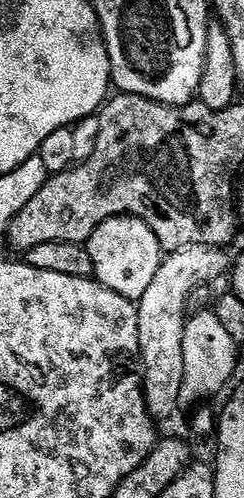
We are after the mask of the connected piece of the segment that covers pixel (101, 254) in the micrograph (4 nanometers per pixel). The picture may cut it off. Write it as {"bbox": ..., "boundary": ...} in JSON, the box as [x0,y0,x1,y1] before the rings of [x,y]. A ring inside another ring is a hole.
{"bbox":[85,215,165,302],"boundary":[[[136,215],[111,217],[95,228],[95,233],[85,244],[95,267],[94,279],[132,302],[138,302],[149,289],[165,257],[159,235],[153,228],[147,232],[149,227]]]}

